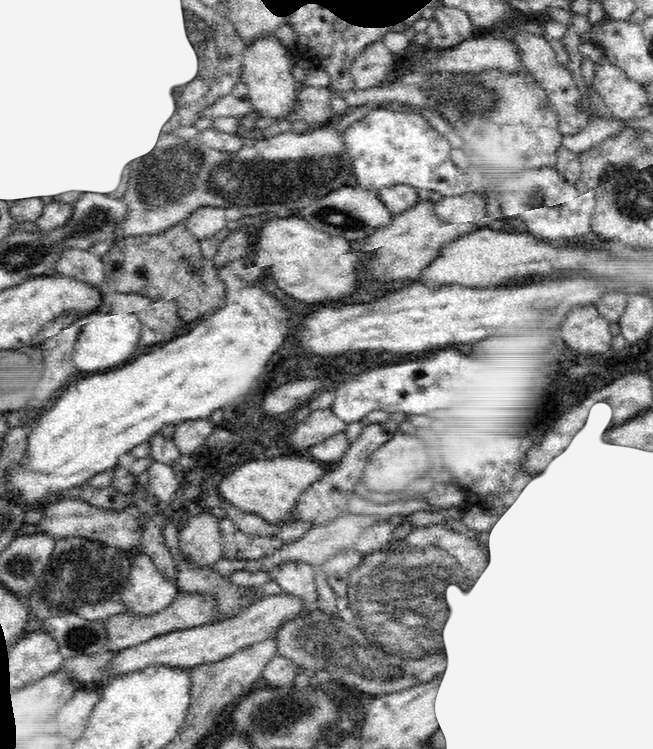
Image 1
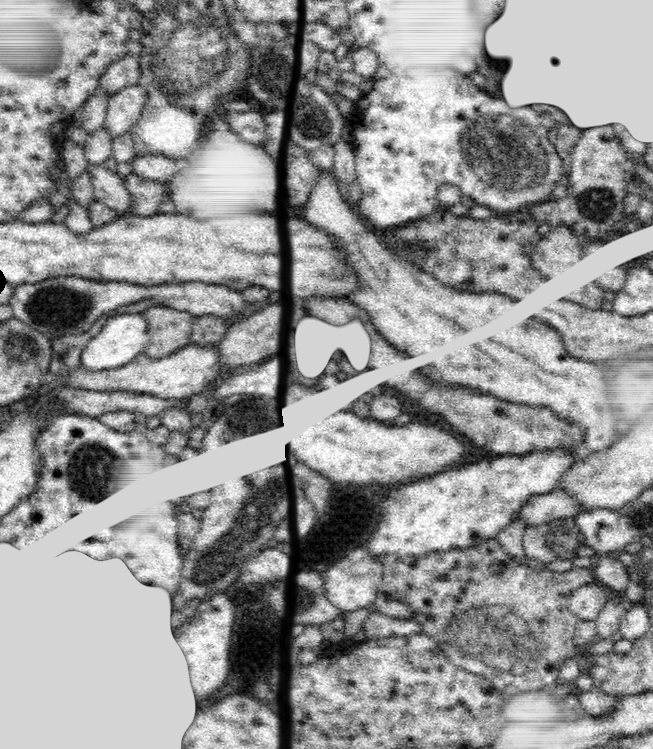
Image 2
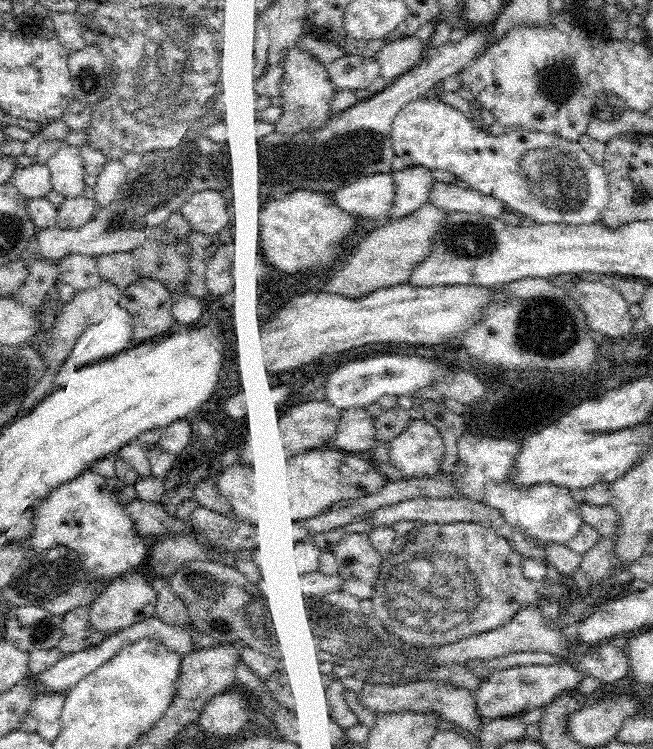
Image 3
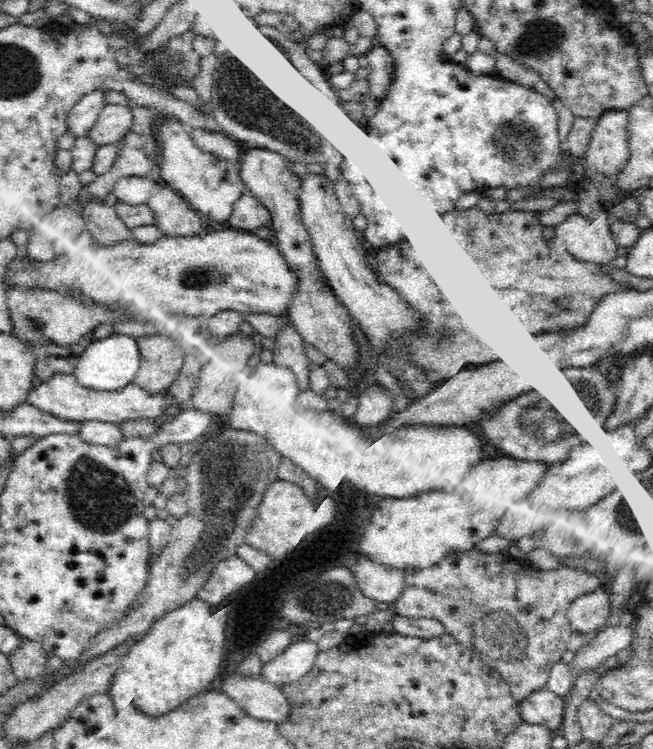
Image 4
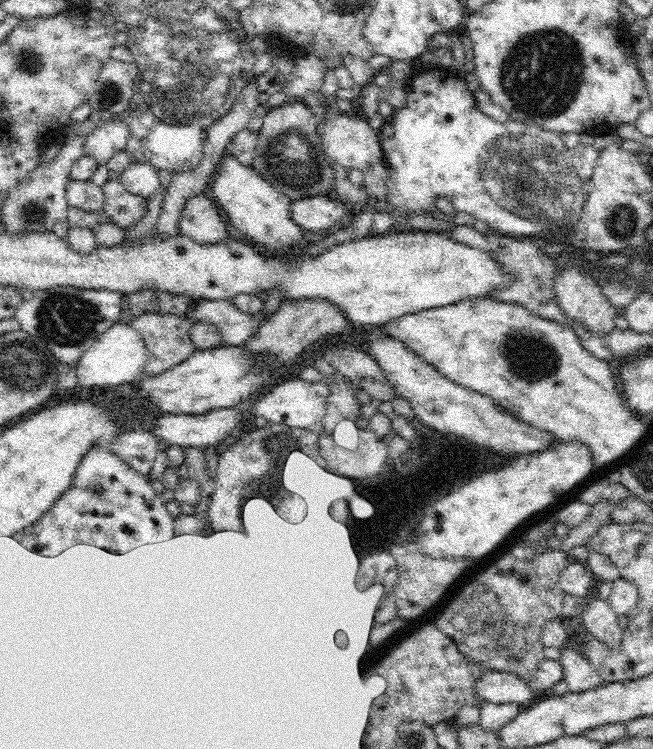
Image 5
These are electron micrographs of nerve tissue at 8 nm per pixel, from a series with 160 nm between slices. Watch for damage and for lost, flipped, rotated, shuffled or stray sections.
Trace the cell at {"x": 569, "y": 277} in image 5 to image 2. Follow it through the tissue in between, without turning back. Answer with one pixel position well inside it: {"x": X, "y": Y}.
{"x": 559, "y": 260}

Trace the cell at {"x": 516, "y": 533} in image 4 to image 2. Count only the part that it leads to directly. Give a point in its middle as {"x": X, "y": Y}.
{"x": 552, "y": 506}

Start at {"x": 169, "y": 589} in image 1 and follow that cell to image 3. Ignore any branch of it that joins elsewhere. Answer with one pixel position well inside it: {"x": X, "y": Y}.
{"x": 127, "y": 601}

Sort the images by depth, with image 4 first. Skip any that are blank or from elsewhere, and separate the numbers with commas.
4, 2, 5, 3, 1

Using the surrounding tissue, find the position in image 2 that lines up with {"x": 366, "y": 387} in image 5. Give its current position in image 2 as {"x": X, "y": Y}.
{"x": 338, "y": 367}

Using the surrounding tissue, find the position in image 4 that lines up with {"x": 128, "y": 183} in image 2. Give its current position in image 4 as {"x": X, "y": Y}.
{"x": 102, "y": 202}

